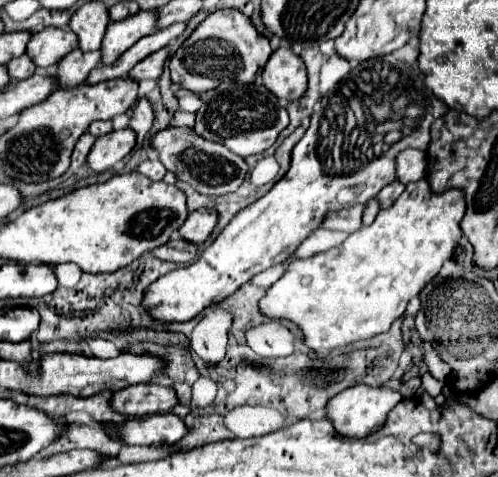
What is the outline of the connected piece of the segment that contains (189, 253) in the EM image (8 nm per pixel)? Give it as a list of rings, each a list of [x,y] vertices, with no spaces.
[[[170,240],[170,244],[162,244],[162,248],[156,248],[152,254],[166,262],[188,264],[196,258],[196,246],[186,244],[186,240]]]

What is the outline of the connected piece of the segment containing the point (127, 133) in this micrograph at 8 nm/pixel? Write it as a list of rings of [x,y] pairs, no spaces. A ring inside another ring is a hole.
[[[130,128],[104,134],[96,138],[88,154],[88,166],[98,174],[112,170],[134,148],[134,144],[136,144],[136,134]]]

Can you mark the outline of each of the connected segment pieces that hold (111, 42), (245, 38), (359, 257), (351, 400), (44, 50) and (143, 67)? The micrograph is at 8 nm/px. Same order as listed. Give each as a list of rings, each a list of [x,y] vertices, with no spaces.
[[[138,12],[138,14],[134,14],[134,16],[128,16],[126,20],[110,22],[108,28],[106,28],[106,36],[104,36],[104,40],[102,40],[102,48],[100,48],[100,52],[102,52],[102,64],[104,64],[104,66],[112,64],[112,62],[118,60],[130,46],[134,46],[142,36],[146,36],[146,34],[150,34],[150,32],[156,32],[156,28],[154,28],[156,20],[158,20],[156,12]]]
[[[236,8],[216,10],[190,34],[190,38],[170,58],[170,76],[174,84],[202,94],[222,82],[252,82],[272,54],[268,38],[260,36],[252,20]]]
[[[426,178],[410,182],[396,204],[380,210],[370,226],[362,226],[340,246],[314,254],[306,260],[292,260],[286,272],[268,288],[264,298],[258,302],[260,314],[264,314],[266,318],[294,322],[304,334],[304,344],[314,352],[330,352],[338,346],[374,338],[386,332],[392,322],[402,316],[410,298],[414,298],[440,272],[442,264],[450,260],[454,248],[462,238],[460,220],[464,212],[466,204],[460,190],[432,194]]]
[[[356,384],[352,388],[342,390],[338,396],[334,396],[326,410],[328,410],[328,418],[334,420],[334,428],[336,432],[342,432],[344,436],[352,436],[352,438],[362,438],[362,436],[370,436],[376,430],[382,428],[382,424],[386,422],[388,412],[402,400],[400,392],[390,390],[390,388],[374,388],[368,384]]]
[[[44,28],[42,32],[34,32],[26,46],[26,54],[38,68],[50,68],[62,60],[66,52],[78,48],[74,32],[70,28]]]
[[[166,48],[154,52],[154,56],[148,56],[146,60],[142,60],[142,64],[134,66],[128,72],[128,78],[132,78],[134,82],[140,82],[144,78],[154,78],[156,80],[162,74],[162,66],[164,66],[166,58],[168,58],[168,50]]]

